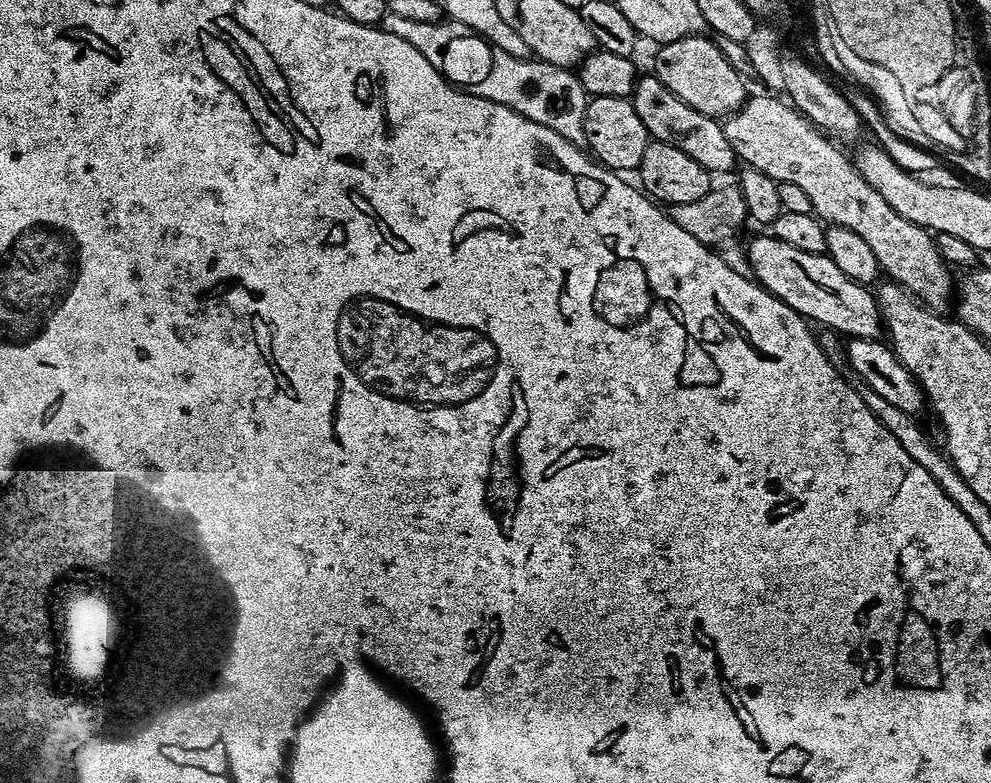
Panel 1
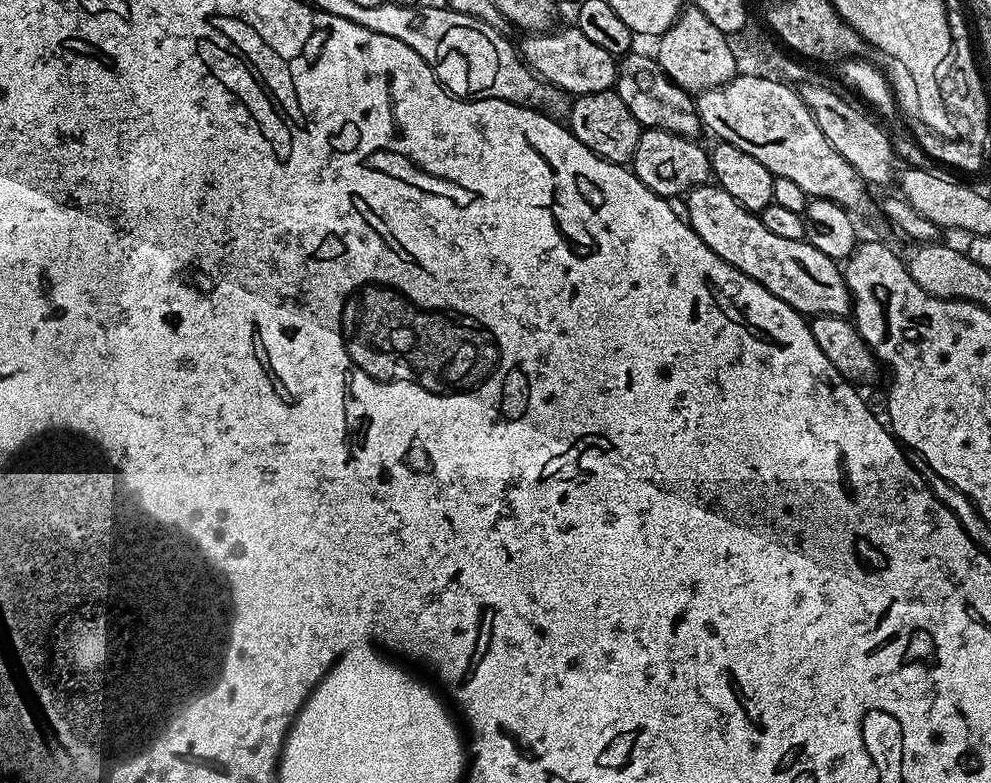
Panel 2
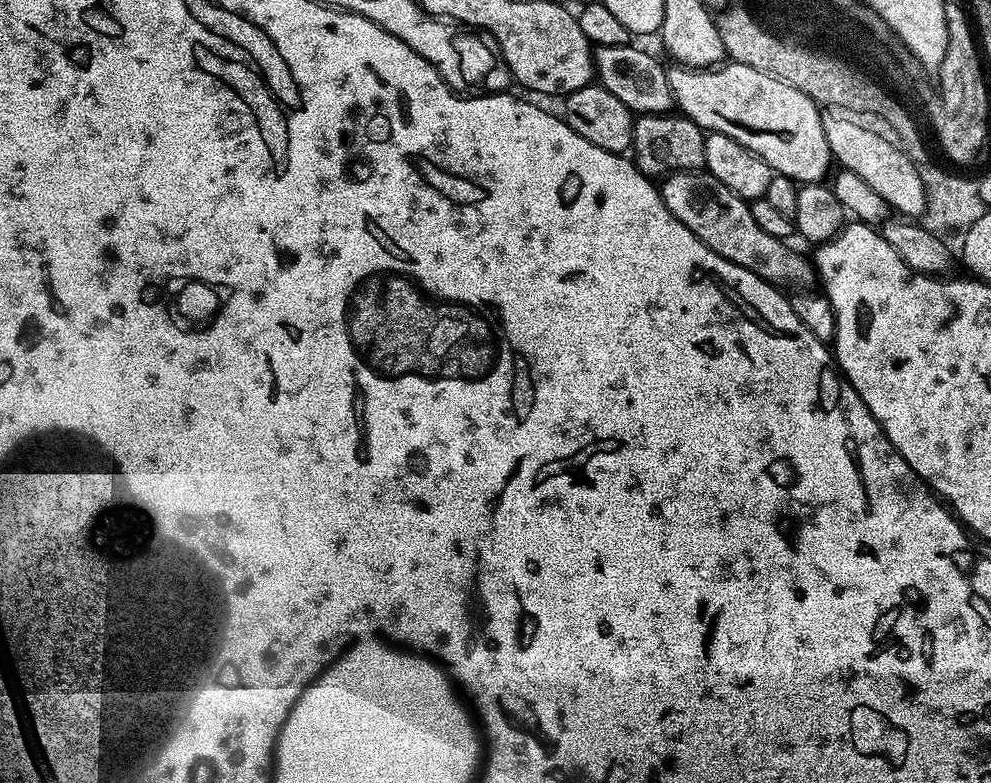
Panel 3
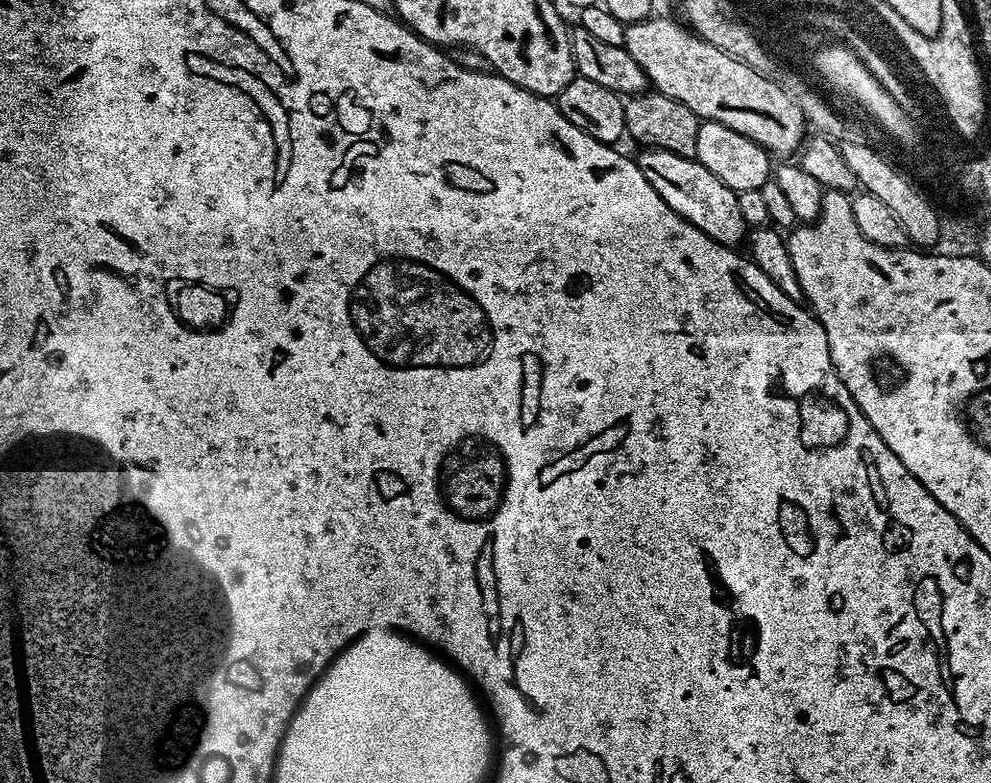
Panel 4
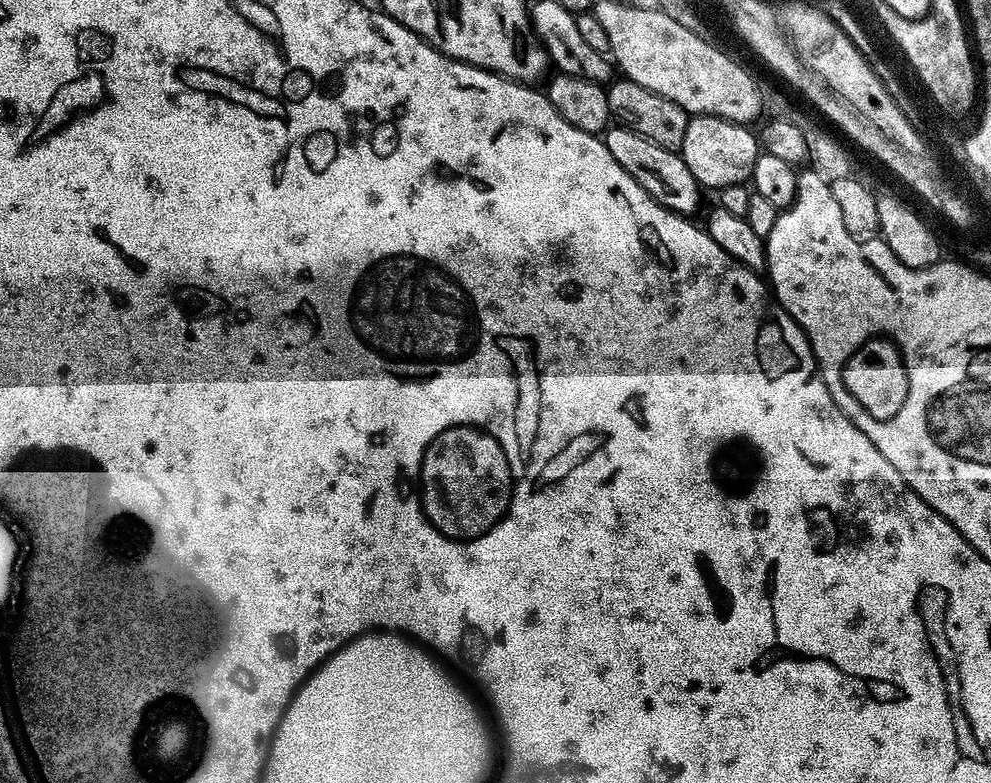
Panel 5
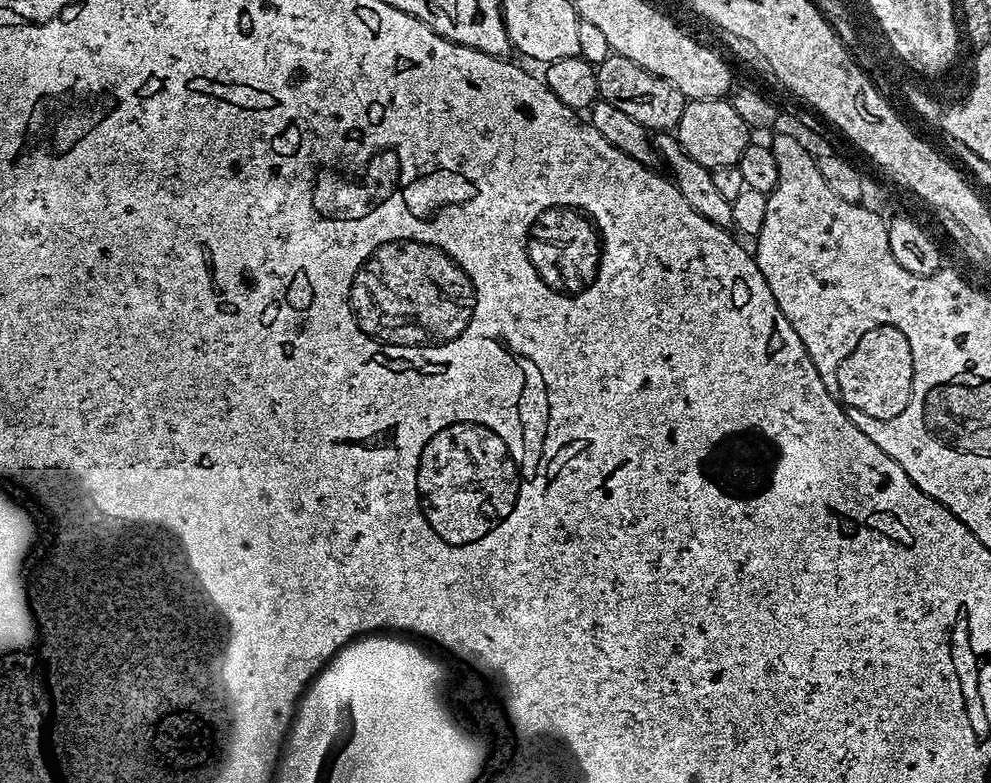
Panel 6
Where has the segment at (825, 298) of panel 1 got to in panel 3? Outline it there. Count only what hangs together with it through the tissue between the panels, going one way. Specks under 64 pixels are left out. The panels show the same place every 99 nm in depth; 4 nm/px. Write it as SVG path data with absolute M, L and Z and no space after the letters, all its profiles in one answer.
M697 170L694 172L673 172L670 176L663 177L662 183L658 188L659 199L664 201L664 206L670 210L670 214L674 214L674 218L678 218L678 222L682 226L686 226L690 232L696 236L697 240L704 243L704 247L710 249L713 256L721 256L726 258L728 263L737 264L742 266L745 272L753 272L758 274L761 280L768 281L769 285L781 286L780 284L804 284L800 286L808 286L811 280L814 280L814 264L811 259L808 260L804 256L799 256L792 248L787 248L789 245L785 241L779 240L778 238L770 238L770 234L765 234L762 230L758 230L758 222L754 222L754 214L752 213L749 201L741 200L738 194L734 194L726 186L722 186L722 182L718 182L718 178L714 178L708 173L707 170Z

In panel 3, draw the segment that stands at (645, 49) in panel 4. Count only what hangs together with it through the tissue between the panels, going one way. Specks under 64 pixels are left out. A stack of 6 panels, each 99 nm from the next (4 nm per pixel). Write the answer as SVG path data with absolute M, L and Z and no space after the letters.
M724 62L715 68L685 68L683 66L672 66L668 68L668 81L670 82L670 90L675 107L679 109L685 116L689 116L692 121L700 128L708 132L721 132L730 138L734 138L734 142L742 142L742 146L746 146L746 150L750 150L754 154L758 154L769 166L773 173L781 176L789 176L796 181L797 185L801 184L819 184L825 179L824 175L828 172L828 167L833 167L832 151L826 142L826 130L822 126L822 112L818 105L811 100L806 94L792 86L788 86L784 82L778 82L775 78L770 78L761 71L754 70L752 66L735 64L733 62Z

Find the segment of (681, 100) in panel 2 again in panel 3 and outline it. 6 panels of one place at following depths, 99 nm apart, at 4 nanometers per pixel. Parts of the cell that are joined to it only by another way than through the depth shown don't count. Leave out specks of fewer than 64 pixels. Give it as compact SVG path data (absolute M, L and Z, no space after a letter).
M631 43L597 47L594 52L595 79L634 114L662 114L673 111L674 101L668 81L668 68L660 65L650 53L632 47Z

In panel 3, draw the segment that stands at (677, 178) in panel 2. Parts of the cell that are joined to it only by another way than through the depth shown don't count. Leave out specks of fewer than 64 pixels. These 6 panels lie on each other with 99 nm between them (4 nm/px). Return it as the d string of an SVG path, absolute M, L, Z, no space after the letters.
M675 111L640 114L632 121L630 156L641 173L649 178L663 178L673 172L694 172L704 168L705 135L705 129L696 125L689 116Z

